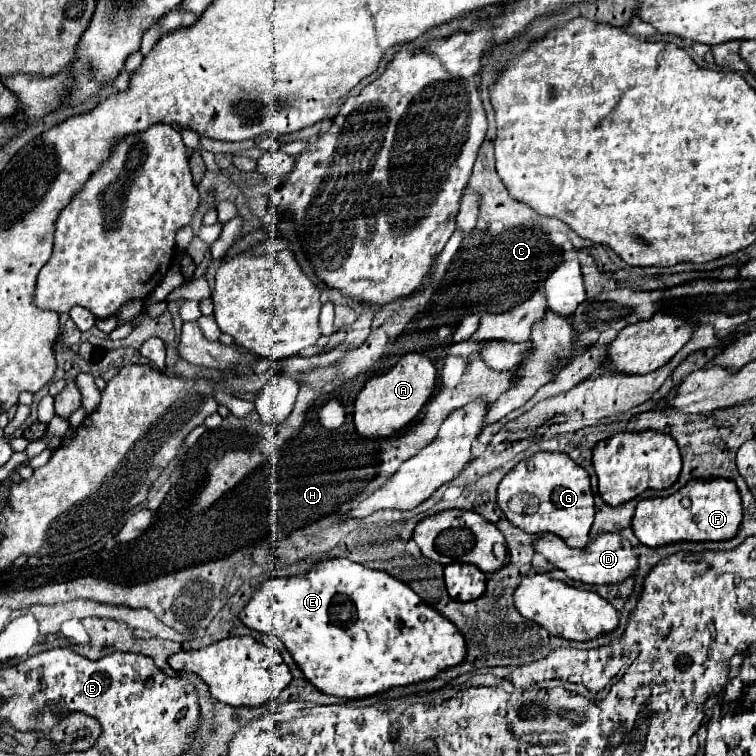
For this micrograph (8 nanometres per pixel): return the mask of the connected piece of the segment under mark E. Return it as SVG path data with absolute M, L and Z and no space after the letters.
M346 558L316 562L306 576L268 580L254 592L248 606L240 612L240 620L252 630L278 636L304 676L320 692L352 700L368 698L394 686L432 680L440 672L464 662L466 654L464 636L456 630L454 622L432 610L410 586L386 572L366 568Z

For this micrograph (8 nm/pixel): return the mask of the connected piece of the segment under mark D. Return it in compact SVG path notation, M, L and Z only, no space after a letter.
M542 534L542 536L538 536L534 548L536 548L536 552L544 554L552 566L564 570L572 580L578 580L584 584L620 584L638 570L638 552L620 534L600 534L584 550L566 546L564 540L558 536Z

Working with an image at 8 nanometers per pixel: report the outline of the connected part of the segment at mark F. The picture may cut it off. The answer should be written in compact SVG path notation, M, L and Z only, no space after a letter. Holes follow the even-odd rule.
M714 478L714 480L692 480L682 490L668 498L650 498L640 500L632 530L640 538L642 544L656 548L674 542L720 542L732 540L738 534L738 526L742 522L742 502L738 488L732 480ZM688 498L690 508L682 506L682 500Z

